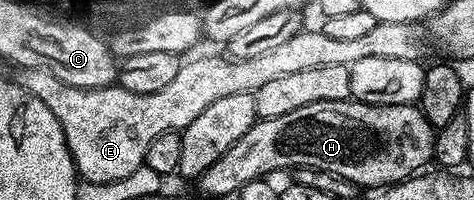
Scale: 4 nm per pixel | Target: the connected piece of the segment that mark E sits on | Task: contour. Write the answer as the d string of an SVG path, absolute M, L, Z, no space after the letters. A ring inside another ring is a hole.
M379 20L372 30L364 36L354 39L336 39L328 37L323 30L309 32L303 30L295 34L295 38L287 38L280 46L258 54L256 58L234 60L221 56L201 56L198 60L186 59L181 65L179 74L175 74L173 81L163 90L155 90L155 94L135 94L131 90L120 86L108 88L76 88L65 84L55 74L38 68L18 67L16 87L25 89L28 95L39 98L43 106L51 114L55 114L57 126L65 135L65 146L71 154L73 165L77 167L78 177L86 184L102 184L103 182L119 182L119 178L127 178L134 170L139 170L145 163L147 149L151 142L159 138L164 132L176 132L186 128L198 114L203 114L211 102L218 98L228 98L230 94L256 93L259 86L271 82L275 78L284 78L286 74L296 74L298 70L315 70L319 66L352 66L363 58L407 58L420 61L425 52L425 44L421 41L421 32L416 23L383 22Z

